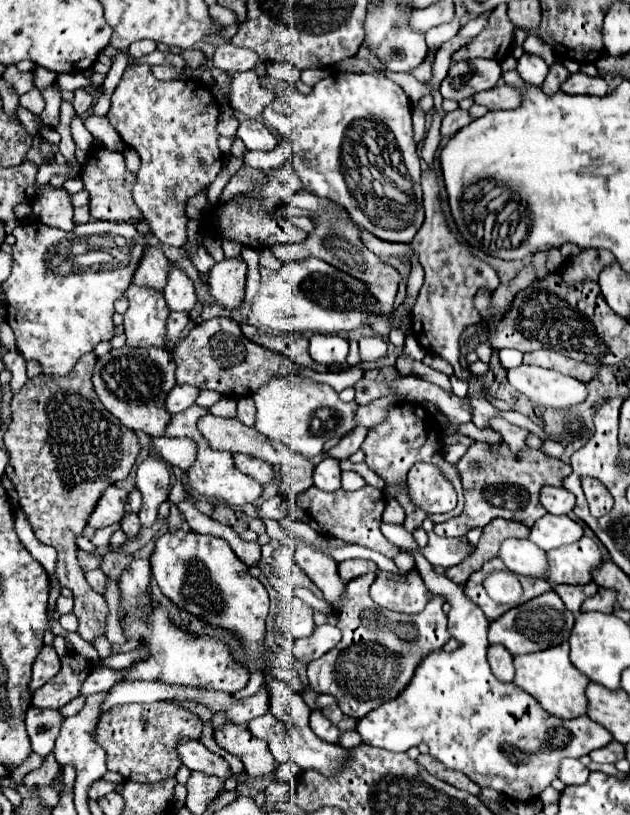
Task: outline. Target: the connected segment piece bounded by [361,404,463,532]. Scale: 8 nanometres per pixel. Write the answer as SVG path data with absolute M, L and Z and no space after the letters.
M395 404L395 406L389 408L387 418L385 418L381 424L369 428L369 432L367 432L367 436L365 436L365 442L363 442L363 446L361 446L361 450L365 452L365 464L367 464L373 472L377 472L379 476L383 476L383 480L385 480L387 484L403 482L405 476L407 476L407 472L409 472L409 468L411 468L415 462L427 462L427 464L433 464L433 466L441 468L443 476L453 484L453 488L455 488L455 492L457 492L457 496L459 496L459 502L457 502L457 508L451 510L451 512L447 512L447 514L425 514L423 510L417 510L417 508L409 502L409 496L407 496L407 494L397 496L399 504L401 504L401 506L405 508L405 512L407 512L407 518L405 518L405 524L403 524L403 526L407 528L407 532L417 530L417 528L423 524L425 518L431 518L431 520L437 524L437 522L445 522L445 520L449 520L449 518L453 518L453 516L459 516L459 512L463 510L463 488L461 488L461 484L459 484L459 474L455 472L453 464L445 462L445 458L443 458L441 434L443 434L443 432L441 432L441 428L439 428L437 418L435 418L429 410L425 410L423 406L419 406L419 404Z

